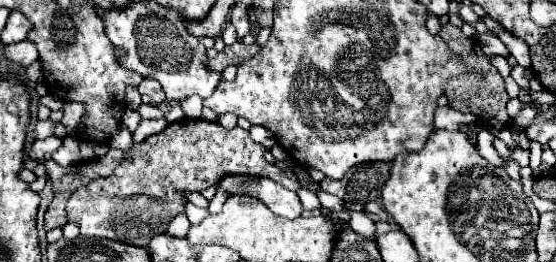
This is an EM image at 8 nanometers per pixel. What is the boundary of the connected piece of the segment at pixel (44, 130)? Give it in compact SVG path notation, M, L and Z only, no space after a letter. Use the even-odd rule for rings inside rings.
M50 119L38 121L36 127L34 127L34 137L36 137L36 139L44 139L44 137L52 135L52 129L54 129L54 121L50 121Z

